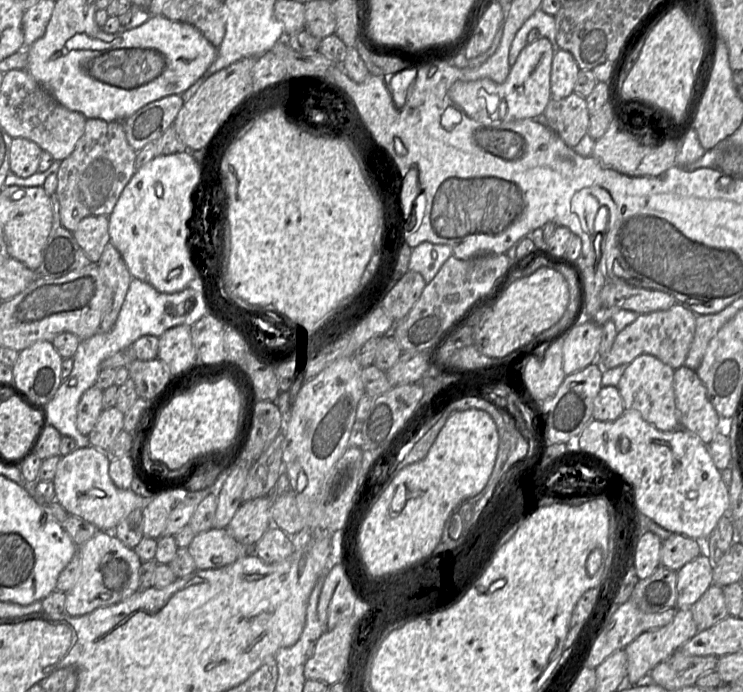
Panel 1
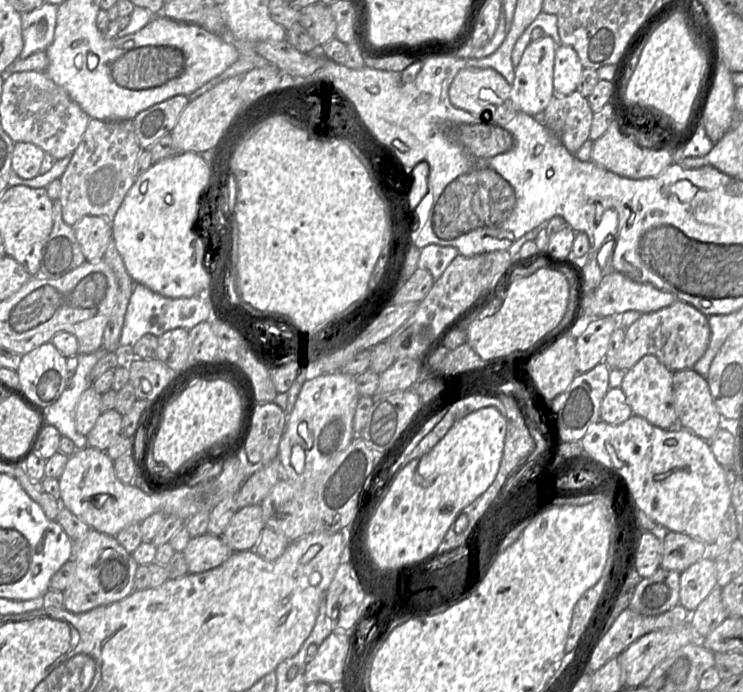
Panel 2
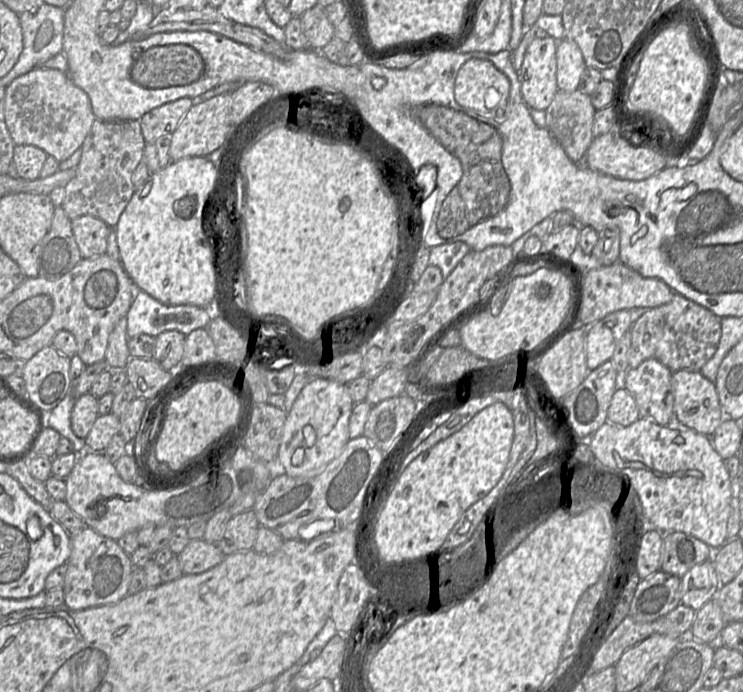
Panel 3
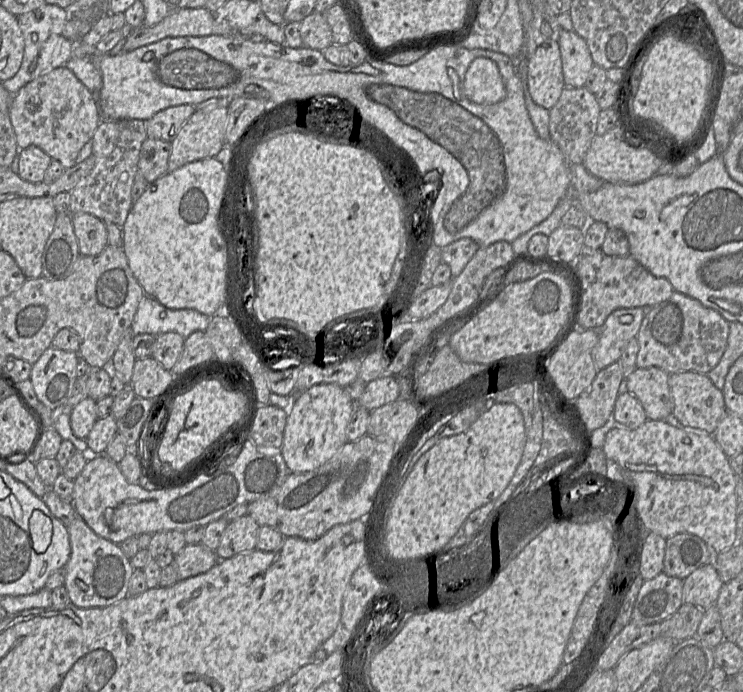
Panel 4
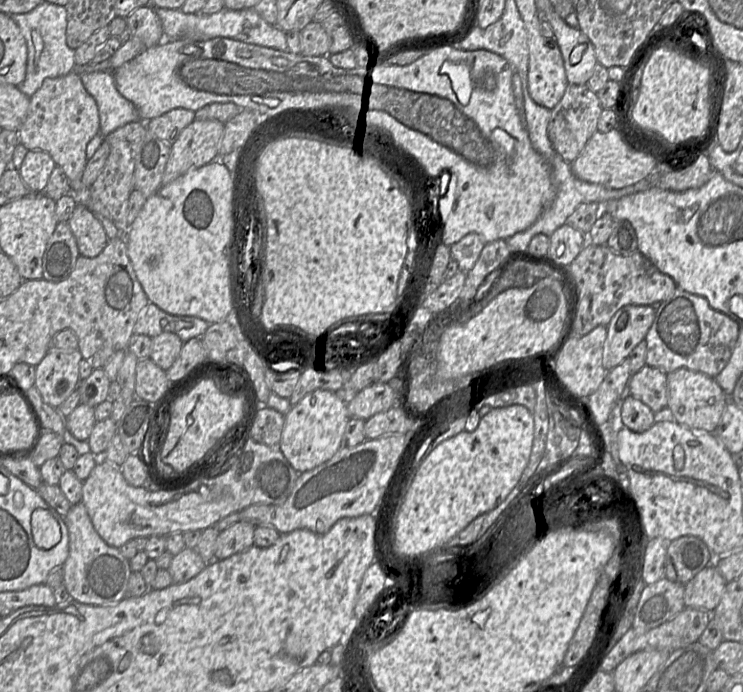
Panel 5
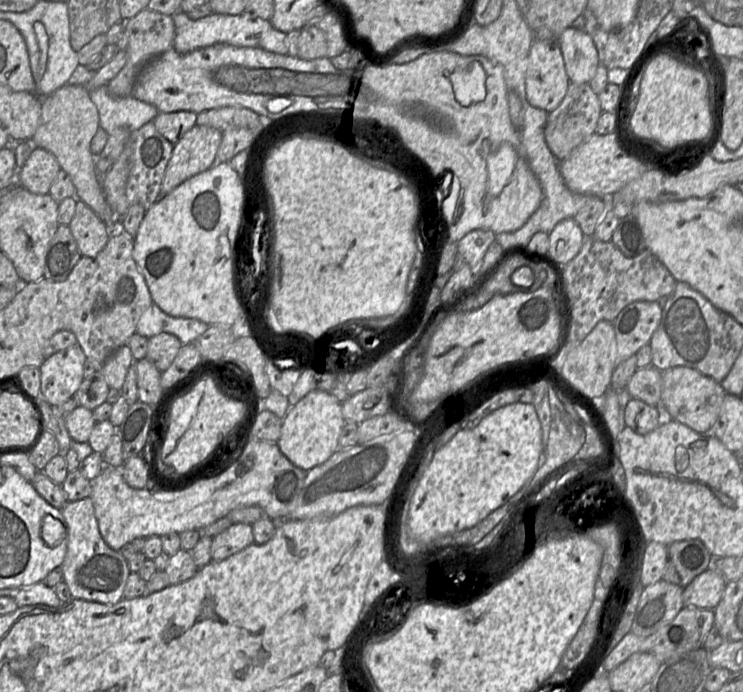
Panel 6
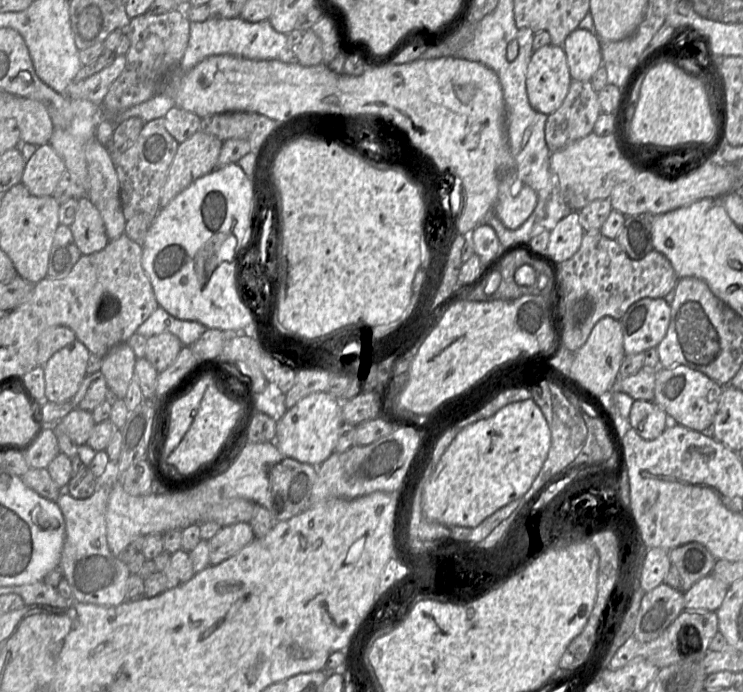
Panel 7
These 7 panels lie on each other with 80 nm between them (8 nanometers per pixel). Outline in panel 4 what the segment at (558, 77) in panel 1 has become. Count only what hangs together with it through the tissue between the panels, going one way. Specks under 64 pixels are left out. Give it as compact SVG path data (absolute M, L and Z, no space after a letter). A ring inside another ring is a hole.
M557 27L555 38L559 44L565 87L584 87L594 66L586 41L575 31L566 31Z

